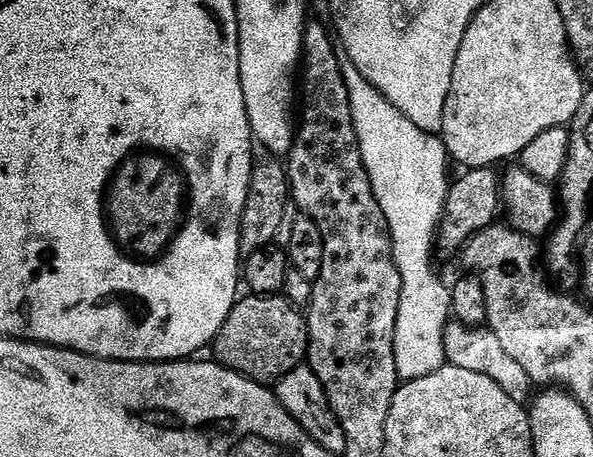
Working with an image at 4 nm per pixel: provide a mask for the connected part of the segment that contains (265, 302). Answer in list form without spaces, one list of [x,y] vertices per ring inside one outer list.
[[[285,296],[240,297],[229,312],[225,324],[221,324],[219,335],[213,343],[214,361],[234,374],[240,374],[260,384],[274,384],[293,368],[304,365],[307,357],[307,319]]]

